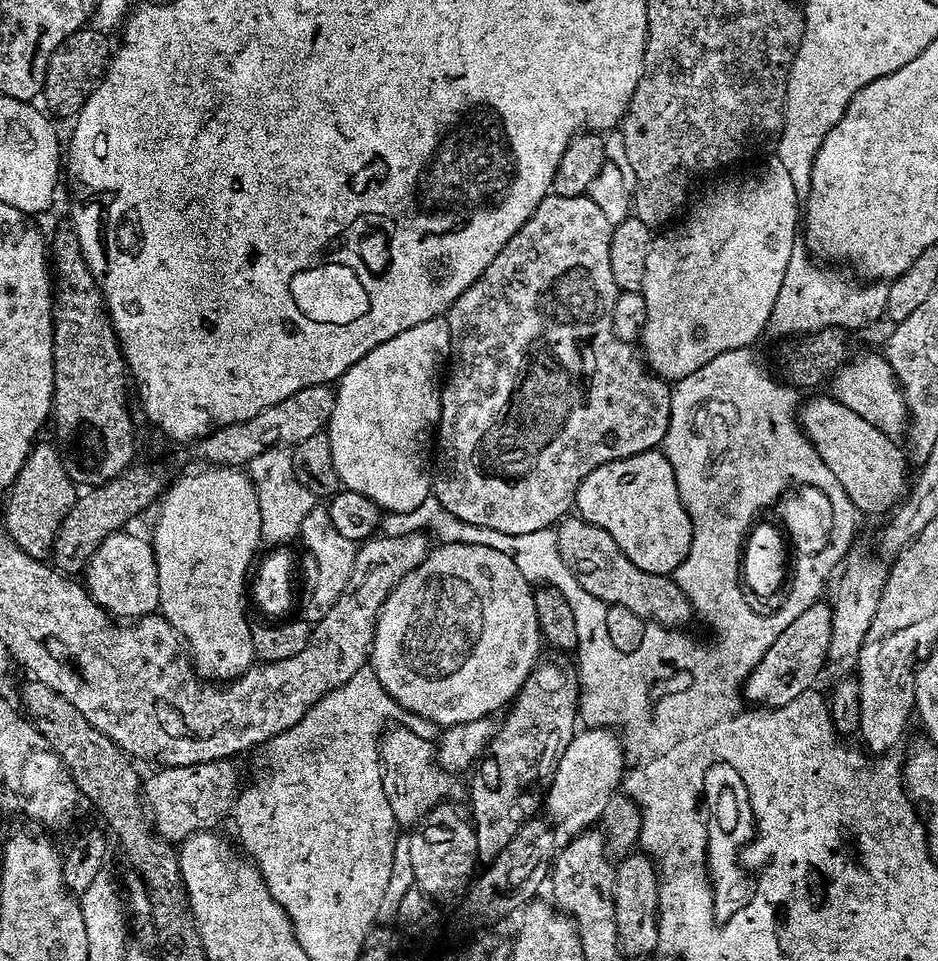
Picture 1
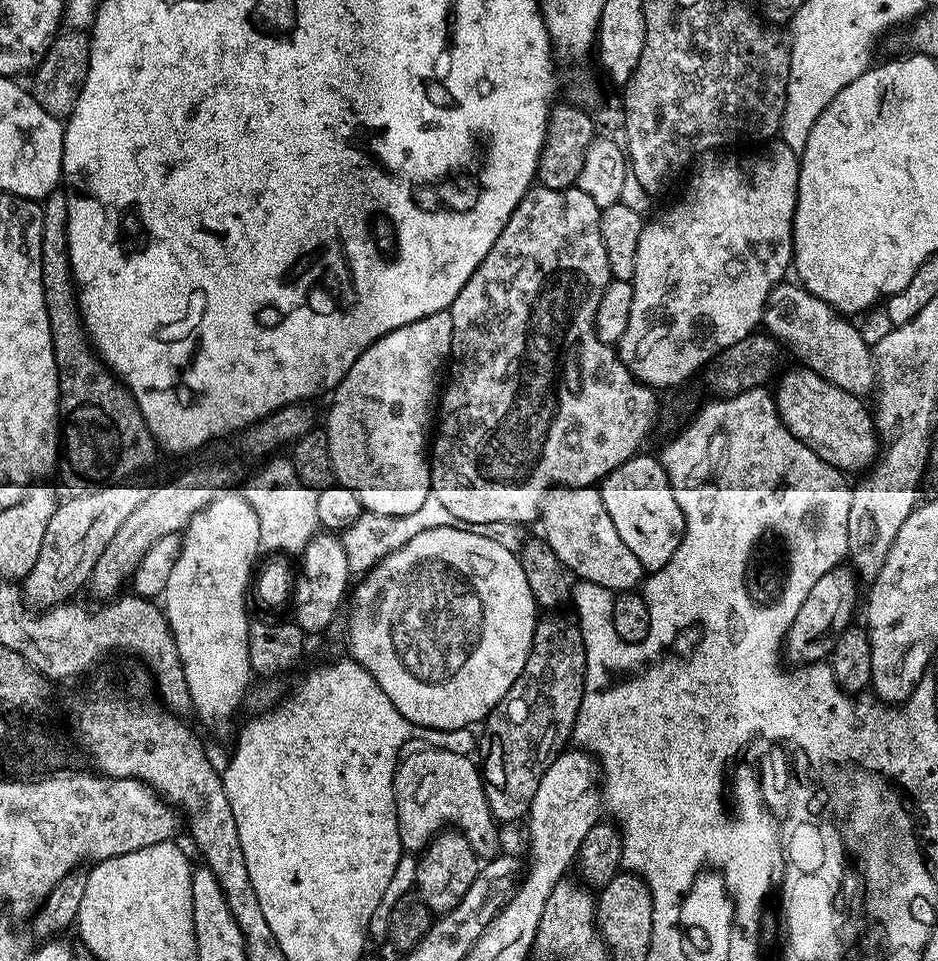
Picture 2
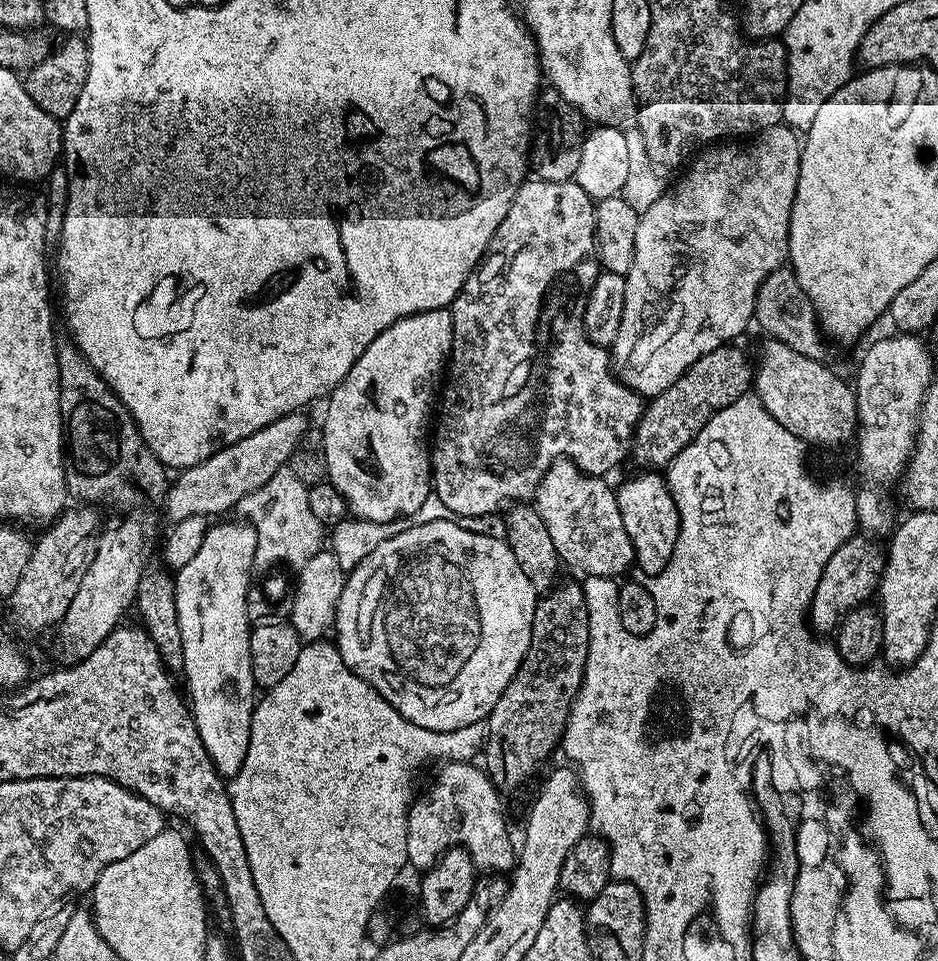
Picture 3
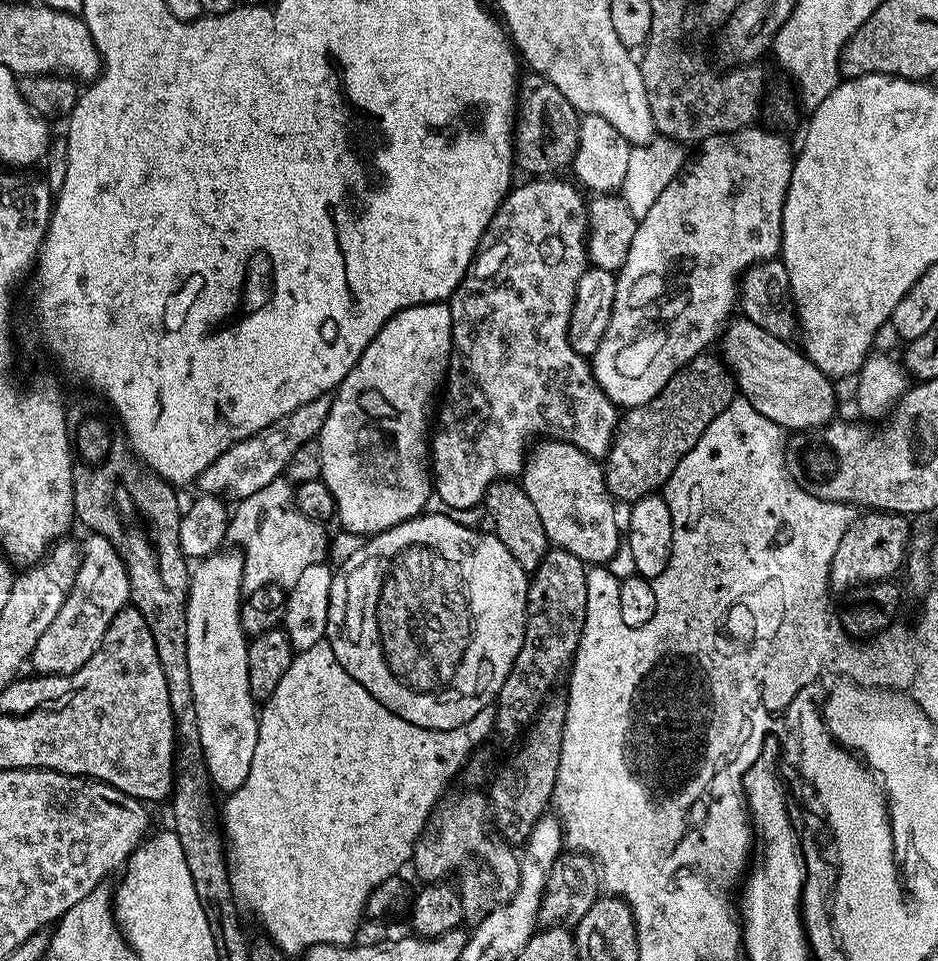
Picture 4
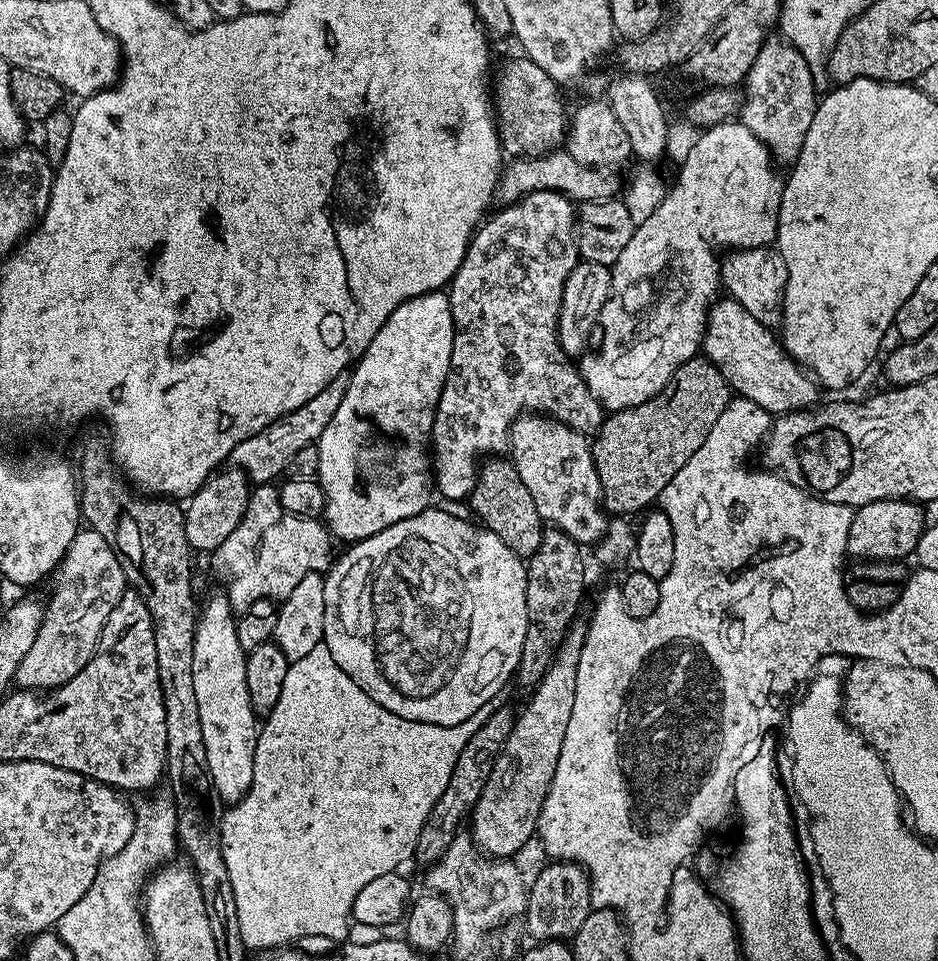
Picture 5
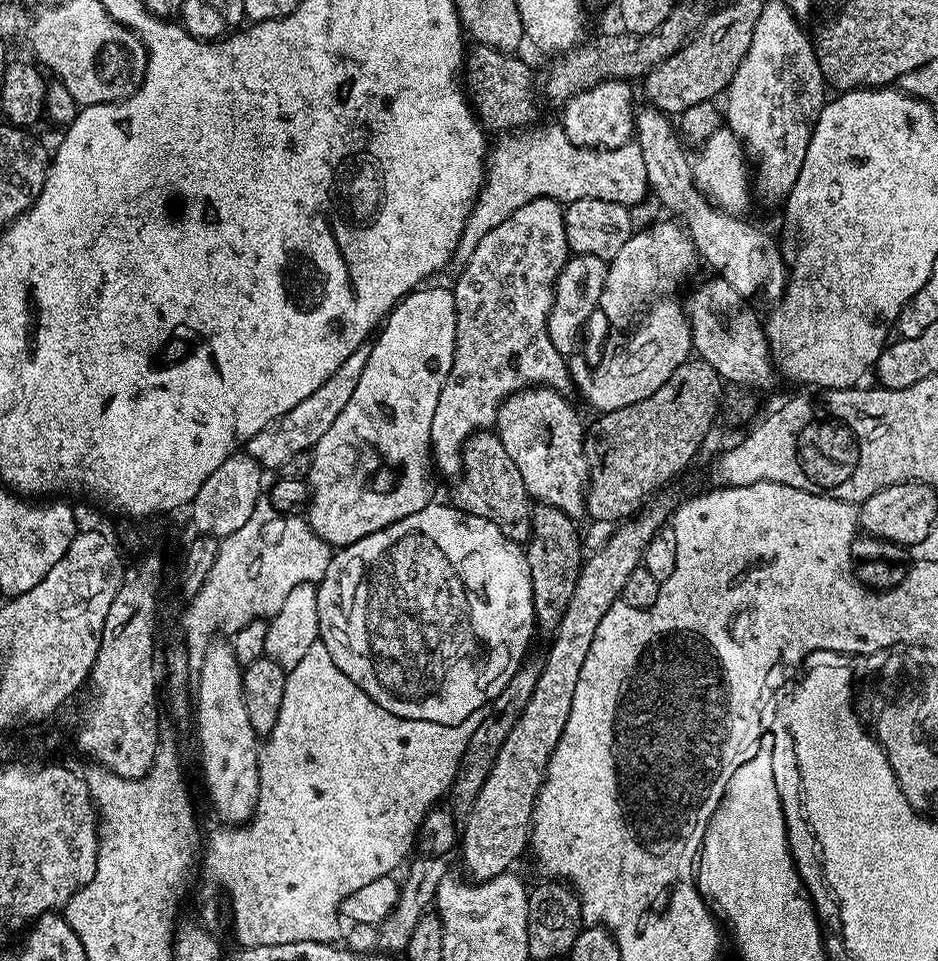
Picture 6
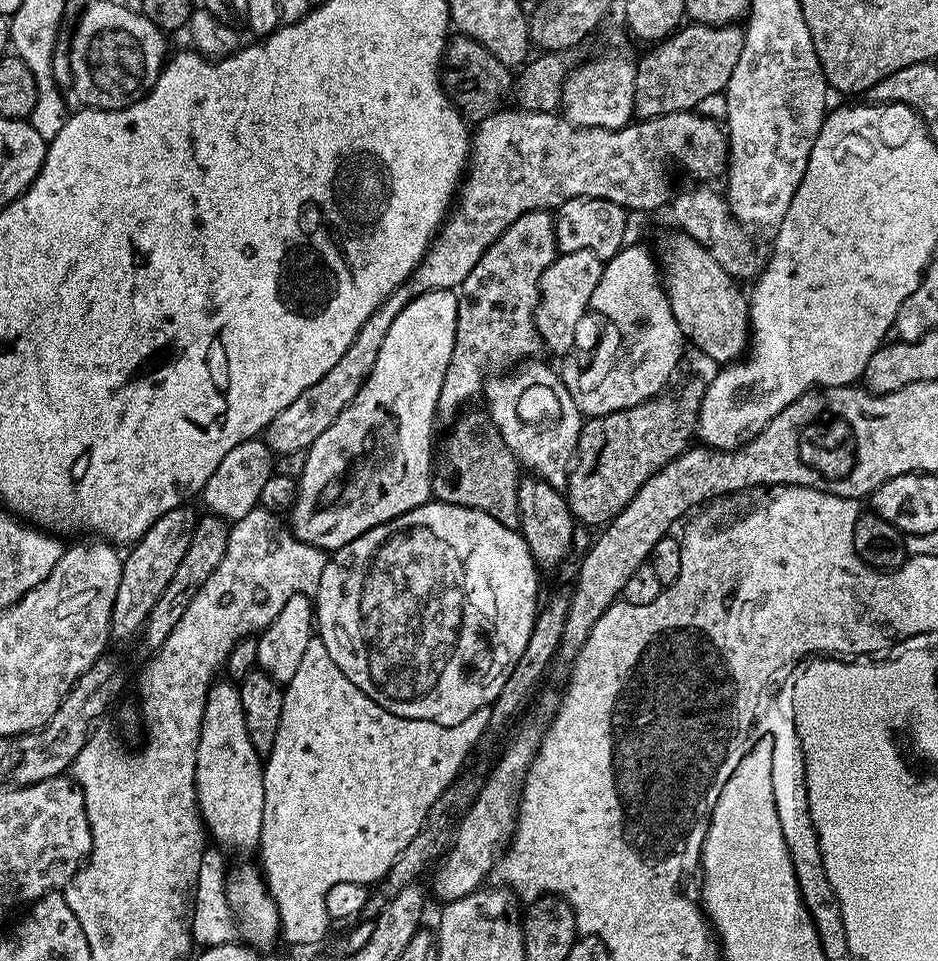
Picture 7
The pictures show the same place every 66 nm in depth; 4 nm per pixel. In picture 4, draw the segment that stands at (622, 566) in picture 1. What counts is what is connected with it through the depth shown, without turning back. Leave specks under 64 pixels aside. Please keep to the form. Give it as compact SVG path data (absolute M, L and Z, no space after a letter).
M544 438L529 451L522 473L522 486L542 518L549 545L574 554L588 566L607 565L622 548L622 524L616 521L617 505L608 492L604 471L597 457L578 450L578 446Z

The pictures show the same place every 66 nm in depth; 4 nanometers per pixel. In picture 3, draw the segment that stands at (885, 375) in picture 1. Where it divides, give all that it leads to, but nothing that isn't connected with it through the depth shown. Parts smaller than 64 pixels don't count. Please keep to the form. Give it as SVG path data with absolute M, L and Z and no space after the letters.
M785 266L774 270L762 282L756 299L755 327L760 327L767 339L786 342L790 350L798 350L798 354L804 354L806 358L824 360L824 343L826 337L820 330L820 322L816 318L816 311L810 302L810 298L802 290L798 278L792 272L791 267Z

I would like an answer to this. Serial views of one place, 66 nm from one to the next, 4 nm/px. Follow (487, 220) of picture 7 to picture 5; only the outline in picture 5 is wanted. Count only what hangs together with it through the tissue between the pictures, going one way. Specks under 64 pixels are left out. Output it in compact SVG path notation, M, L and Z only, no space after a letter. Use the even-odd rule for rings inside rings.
M566 150L547 152L544 156L516 158L511 163L501 171L500 182L496 185L496 196L504 199L505 205L521 200L526 194L538 190L561 192L573 202L611 200L619 193L616 191L620 188L620 180L615 176L617 174L615 171L588 168L582 162L575 160ZM343 379L335 380L330 386L326 386L326 390L314 394L310 402L298 406L298 410L266 425L258 434L246 438L246 442L242 442L232 451L231 463L237 469L247 473L253 485L259 486L275 481L277 479L275 476L278 474L280 476L285 471L298 450L315 445L319 441L320 435L330 426L330 418L334 418L338 406L342 406L345 387Z

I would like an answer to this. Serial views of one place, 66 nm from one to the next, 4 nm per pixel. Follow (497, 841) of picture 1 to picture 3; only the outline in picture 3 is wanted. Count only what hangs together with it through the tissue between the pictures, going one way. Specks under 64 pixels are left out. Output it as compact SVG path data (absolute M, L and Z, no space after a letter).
M557 583L551 591L537 599L530 646L514 678L506 686L506 690L502 690L498 702L494 702L494 710L488 715L486 721L488 741L484 744L482 764L497 792L507 794L507 792L518 791L543 766L544 759L555 748L557 751L564 735L564 728L568 725L572 703L576 701L576 695L580 693L589 642L590 622L584 605L584 589L579 583Z

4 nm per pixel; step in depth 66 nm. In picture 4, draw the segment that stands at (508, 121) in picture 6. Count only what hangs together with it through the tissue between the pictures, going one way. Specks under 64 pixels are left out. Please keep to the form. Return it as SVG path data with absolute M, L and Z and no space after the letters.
M534 71L519 81L514 113L514 160L532 178L548 178L567 169L576 157L582 116L558 91L558 86Z

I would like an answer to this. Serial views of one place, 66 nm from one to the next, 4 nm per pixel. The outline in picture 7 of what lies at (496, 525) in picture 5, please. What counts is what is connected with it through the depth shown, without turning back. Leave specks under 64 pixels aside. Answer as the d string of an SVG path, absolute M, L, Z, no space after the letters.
M487 411L468 412L457 415L447 429L444 445L439 445L434 456L432 496L441 504L457 504L490 514L498 518L502 526L519 529L518 486L522 479L522 468L516 456L506 446L498 426L494 426Z

